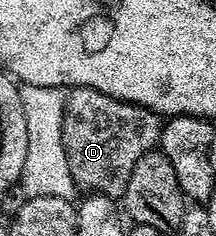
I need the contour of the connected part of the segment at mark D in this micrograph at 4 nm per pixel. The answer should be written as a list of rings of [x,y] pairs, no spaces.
[[[72,88],[64,97],[64,121],[62,122],[62,142],[66,146],[66,162],[70,162],[70,174],[76,188],[84,194],[123,197],[130,174],[146,153],[153,151],[160,142],[162,120],[157,113],[137,104],[128,104],[113,96],[102,94],[93,88]]]

